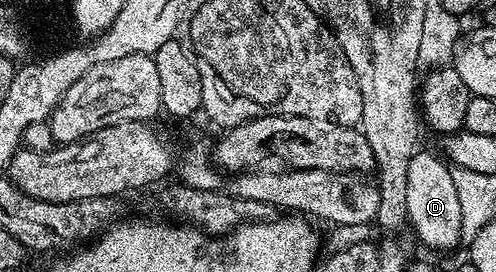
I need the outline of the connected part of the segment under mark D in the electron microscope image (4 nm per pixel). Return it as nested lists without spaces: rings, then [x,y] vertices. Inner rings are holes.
[[[419,149],[410,157],[407,167],[405,217],[427,246],[433,249],[451,249],[463,236],[461,208],[450,166],[439,155],[438,157],[424,149]]]

